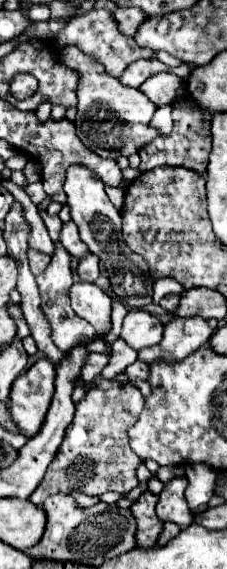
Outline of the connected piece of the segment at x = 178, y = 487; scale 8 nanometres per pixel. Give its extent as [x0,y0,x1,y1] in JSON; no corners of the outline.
[156,477,194,527]

